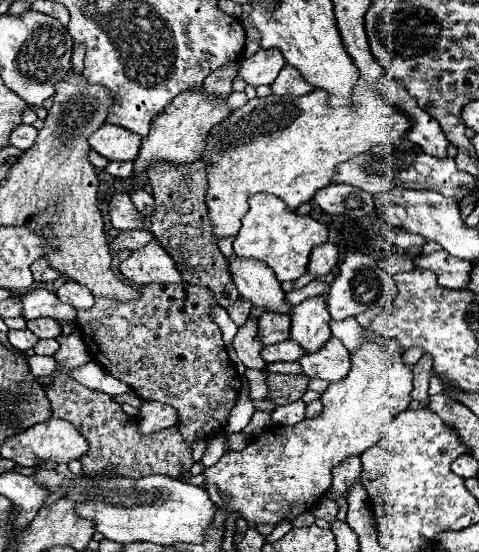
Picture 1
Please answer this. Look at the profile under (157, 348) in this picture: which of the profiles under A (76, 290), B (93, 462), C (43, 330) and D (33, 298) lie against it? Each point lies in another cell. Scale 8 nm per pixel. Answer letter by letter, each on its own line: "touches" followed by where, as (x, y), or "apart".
A: touches (90, 308)
B: touches (85, 345)
C: apart
D: touches (76, 321)

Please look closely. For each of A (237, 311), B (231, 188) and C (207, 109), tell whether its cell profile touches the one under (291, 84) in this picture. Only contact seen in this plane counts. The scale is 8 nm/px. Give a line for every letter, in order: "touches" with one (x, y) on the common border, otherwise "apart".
A: apart
B: touches (292, 95)
C: apart

